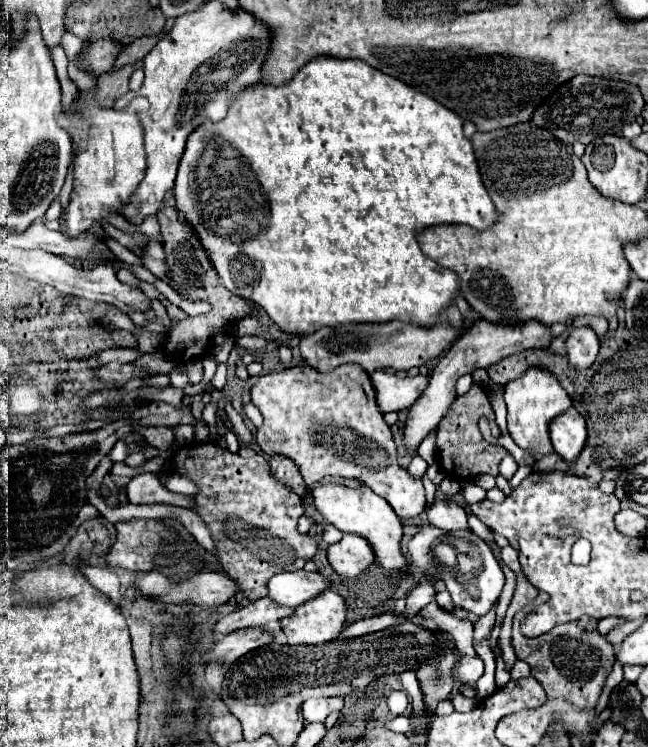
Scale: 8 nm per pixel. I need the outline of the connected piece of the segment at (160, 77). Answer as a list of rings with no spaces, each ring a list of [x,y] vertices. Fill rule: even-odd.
[[[213,1],[179,17],[167,37],[145,55],[143,87],[137,93],[127,91],[123,97],[115,99],[113,105],[121,111],[133,102],[145,131],[145,179],[131,195],[131,201],[121,209],[121,215],[129,223],[141,225],[149,215],[157,213],[165,193],[173,189],[177,165],[191,131],[209,119],[211,123],[221,121],[231,101],[247,87],[259,83],[259,69],[269,49],[267,35],[265,25],[255,21],[247,11],[239,9],[231,13],[219,1]]]

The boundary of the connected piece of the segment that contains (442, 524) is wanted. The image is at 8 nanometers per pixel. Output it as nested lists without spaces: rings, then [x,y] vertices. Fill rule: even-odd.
[[[437,499],[427,509],[427,515],[429,515],[429,523],[439,529],[445,529],[445,531],[467,529],[469,531],[465,509],[459,507],[457,503],[453,503],[451,499]]]

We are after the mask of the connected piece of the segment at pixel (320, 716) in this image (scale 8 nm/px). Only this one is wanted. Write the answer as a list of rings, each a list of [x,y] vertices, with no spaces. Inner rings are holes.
[[[317,697],[307,699],[303,703],[303,715],[309,723],[325,721],[331,711],[339,711],[343,707],[343,697]]]

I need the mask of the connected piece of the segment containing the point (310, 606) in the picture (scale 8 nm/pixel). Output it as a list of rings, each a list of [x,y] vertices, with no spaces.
[[[325,589],[319,593],[319,597],[313,597],[311,601],[295,607],[291,617],[285,617],[279,623],[287,635],[287,643],[315,645],[337,639],[345,619],[343,597],[331,589]]]

